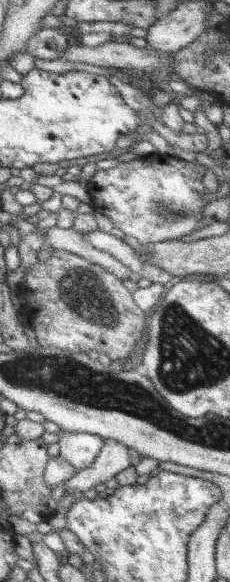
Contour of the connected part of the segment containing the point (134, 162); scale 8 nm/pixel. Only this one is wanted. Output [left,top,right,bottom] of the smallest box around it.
[87,151,207,246]

